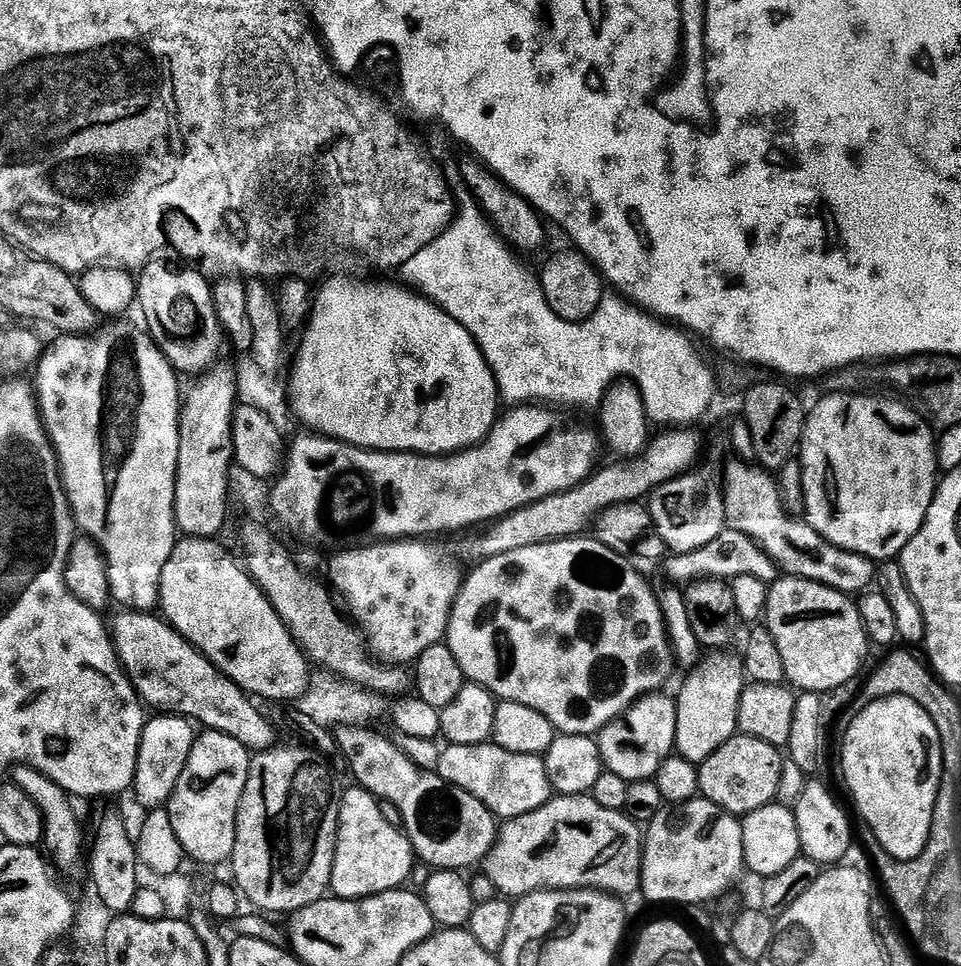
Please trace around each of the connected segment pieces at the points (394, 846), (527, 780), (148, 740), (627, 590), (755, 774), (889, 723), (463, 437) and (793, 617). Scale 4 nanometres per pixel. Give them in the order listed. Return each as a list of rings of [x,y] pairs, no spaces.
[[[359,786],[343,789],[339,797],[340,823],[336,825],[336,853],[332,866],[332,883],[330,892],[341,900],[358,900],[361,896],[376,896],[379,892],[390,892],[401,887],[400,884],[412,872],[414,853],[411,842],[400,828],[390,826],[386,818],[382,818],[380,800]]]
[[[448,744],[441,747],[435,773],[453,788],[461,788],[472,794],[489,808],[501,821],[513,820],[522,814],[530,814],[553,799],[554,793],[546,778],[541,757],[530,754],[510,754],[497,744],[475,744],[458,746]]]
[[[156,714],[153,717],[142,730],[134,785],[134,793],[148,810],[167,805],[168,799],[174,794],[174,786],[178,786],[178,778],[182,778],[182,770],[186,770],[190,750],[198,735],[197,725],[186,716]]]
[[[569,538],[567,540],[551,540],[548,544],[535,544],[534,546],[522,546],[522,550],[510,550],[510,554],[498,554],[494,558],[489,560],[481,560],[475,565],[476,568],[468,577],[463,577],[462,583],[459,585],[456,593],[456,600],[452,604],[452,613],[448,619],[448,634],[446,637],[446,643],[448,649],[454,654],[454,658],[458,658],[458,666],[462,666],[465,677],[471,683],[480,684],[487,692],[492,693],[496,697],[497,701],[509,700],[510,702],[522,702],[522,706],[530,706],[530,710],[538,710],[538,714],[546,714],[546,718],[550,718],[550,722],[561,733],[570,736],[590,736],[595,737],[599,733],[601,728],[609,724],[612,720],[615,720],[617,716],[623,713],[624,709],[637,699],[637,697],[645,695],[657,687],[656,684],[656,667],[660,664],[660,659],[666,656],[666,639],[664,622],[660,616],[659,604],[656,601],[655,594],[652,592],[649,581],[643,580],[634,569],[628,565],[629,561],[625,557],[620,556],[614,550],[610,550],[610,546],[606,546],[600,540],[595,538]]]
[[[743,734],[731,736],[710,758],[698,766],[700,773],[699,795],[714,802],[724,812],[731,812],[737,818],[749,816],[754,810],[773,803],[780,788],[781,749],[770,746],[758,738]]]
[[[901,696],[875,700],[851,718],[840,748],[840,768],[848,772],[848,792],[861,818],[876,835],[875,843],[883,846],[895,860],[916,859],[923,853],[930,836],[931,816],[944,766],[938,730],[918,702]]]
[[[340,284],[336,292],[315,293],[311,313],[303,329],[300,349],[296,352],[296,366],[292,370],[290,383],[291,411],[308,408],[308,425],[313,433],[331,436],[343,444],[353,444],[356,448],[367,448],[370,452],[414,452],[421,456],[450,456],[454,452],[464,452],[481,444],[496,425],[501,411],[502,397],[490,366],[480,353],[476,339],[470,335],[450,314],[446,314],[431,300],[394,284]]]
[[[797,576],[777,579],[768,589],[763,623],[782,653],[782,666],[786,666],[785,681],[800,692],[827,694],[843,684],[848,684],[860,672],[870,641],[862,626],[859,607],[843,592],[822,586],[813,580],[800,580]]]

